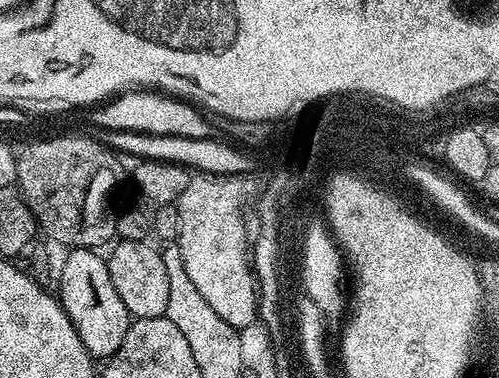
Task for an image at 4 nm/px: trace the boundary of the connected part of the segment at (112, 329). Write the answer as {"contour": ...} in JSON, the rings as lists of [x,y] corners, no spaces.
{"contour":[[[73,249],[65,257],[61,265],[61,297],[59,296],[59,307],[64,311],[66,317],[71,319],[73,331],[79,335],[81,348],[88,351],[90,358],[107,359],[123,347],[123,339],[131,324],[131,316],[123,300],[119,297],[115,286],[111,283],[111,275],[108,274],[106,258],[100,252],[91,249]]]}

